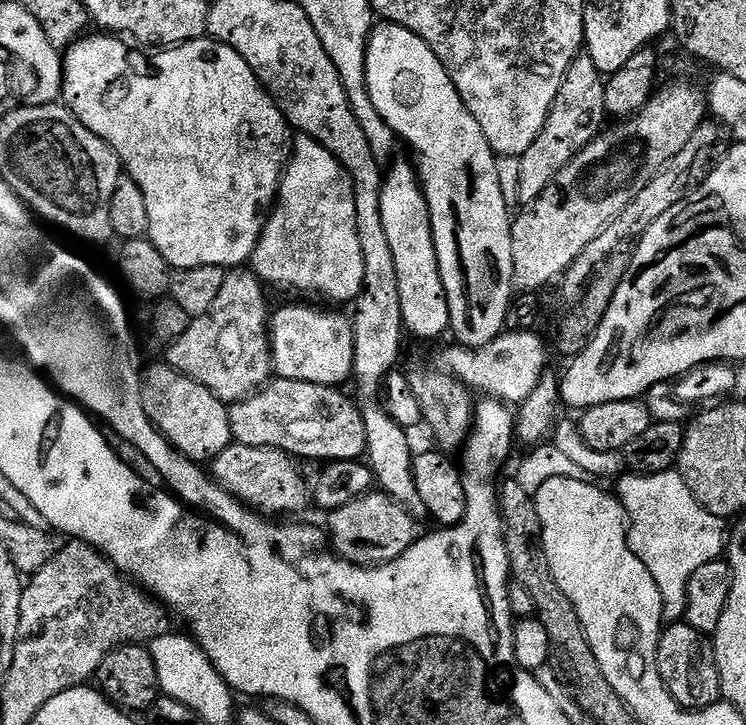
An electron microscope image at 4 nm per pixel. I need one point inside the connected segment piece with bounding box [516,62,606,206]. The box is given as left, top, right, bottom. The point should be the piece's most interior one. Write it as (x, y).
(578, 109)

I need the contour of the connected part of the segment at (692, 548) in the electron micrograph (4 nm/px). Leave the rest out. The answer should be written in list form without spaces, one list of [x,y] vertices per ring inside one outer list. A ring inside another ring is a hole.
[[[679,471],[659,472],[658,474],[624,474],[615,481],[615,495],[620,505],[624,508],[624,514],[628,522],[628,545],[634,550],[634,554],[650,570],[650,578],[654,578],[658,586],[658,594],[662,594],[662,614],[665,621],[680,622],[684,620],[684,612],[688,609],[686,602],[686,590],[690,578],[694,578],[695,572],[706,562],[714,562],[721,559],[726,552],[726,528],[725,521],[721,517],[710,514],[710,510],[703,508],[690,494],[690,486],[680,477]]]

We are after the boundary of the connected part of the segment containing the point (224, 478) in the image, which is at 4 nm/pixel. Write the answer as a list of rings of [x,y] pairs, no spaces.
[[[233,442],[210,461],[210,475],[249,508],[269,518],[284,518],[287,512],[300,512],[310,504],[310,484],[304,481],[299,466],[280,448],[242,446]]]

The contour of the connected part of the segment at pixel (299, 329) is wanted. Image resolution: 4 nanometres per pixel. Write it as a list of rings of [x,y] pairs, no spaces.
[[[288,304],[271,313],[268,337],[272,343],[272,366],[279,379],[329,386],[344,386],[353,379],[354,330],[347,315],[323,312],[308,304]]]

